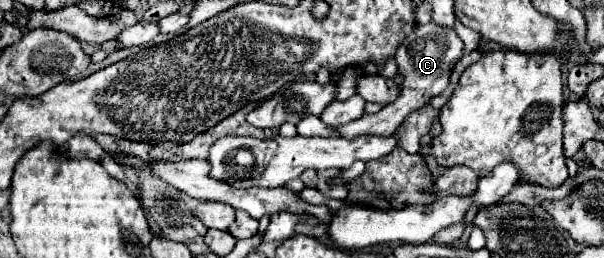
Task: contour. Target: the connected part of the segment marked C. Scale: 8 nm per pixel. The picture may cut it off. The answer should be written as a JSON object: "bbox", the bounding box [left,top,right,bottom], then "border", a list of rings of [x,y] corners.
{"bbox":[335,22,463,140],"border":[[[429,22],[425,26],[417,26],[403,42],[405,44],[401,44],[397,54],[395,54],[399,74],[403,76],[403,90],[401,90],[399,100],[385,106],[377,114],[365,114],[361,118],[353,120],[353,122],[335,126],[335,130],[337,130],[337,134],[341,138],[353,140],[353,138],[357,138],[361,134],[363,136],[383,136],[383,138],[387,138],[387,136],[391,136],[395,132],[395,128],[411,112],[417,112],[423,106],[427,106],[433,96],[439,96],[449,86],[451,70],[459,62],[459,58],[463,56],[463,40],[457,36],[457,32],[453,28],[443,28],[443,26],[435,24],[435,22]]]}

